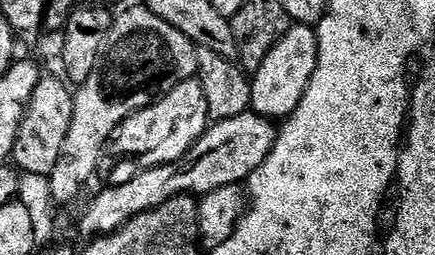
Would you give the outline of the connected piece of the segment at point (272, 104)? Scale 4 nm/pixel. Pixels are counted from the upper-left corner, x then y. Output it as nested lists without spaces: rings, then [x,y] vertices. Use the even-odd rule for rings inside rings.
[[[291,25],[288,33],[276,41],[272,53],[264,57],[264,65],[253,72],[250,80],[252,97],[250,98],[250,111],[262,115],[271,121],[285,121],[297,109],[308,85],[312,81],[312,73],[316,73],[318,64],[318,33],[312,27],[299,27]]]

